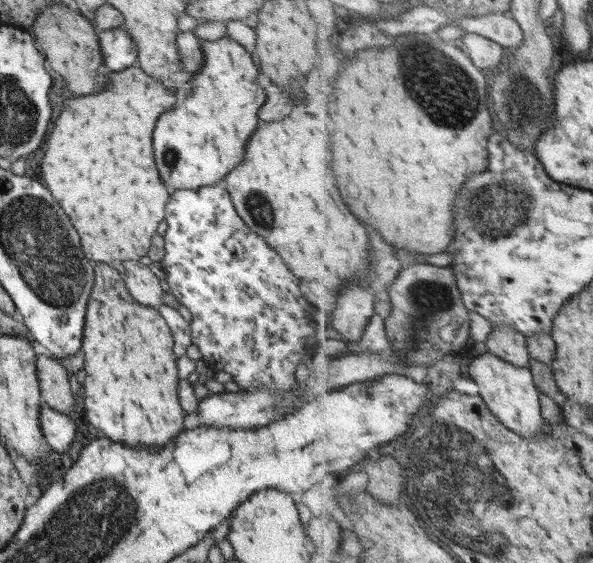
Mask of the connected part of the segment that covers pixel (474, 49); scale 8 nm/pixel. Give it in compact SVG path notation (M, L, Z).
M467 33L463 38L464 49L470 55L473 62L479 68L488 68L494 70L495 66L503 60L505 50L501 44L484 38L476 33Z

